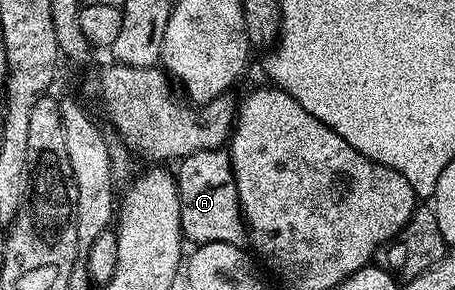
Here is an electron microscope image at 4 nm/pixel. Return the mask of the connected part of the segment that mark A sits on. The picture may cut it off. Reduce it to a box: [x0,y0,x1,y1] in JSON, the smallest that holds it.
[174,148,249,247]

